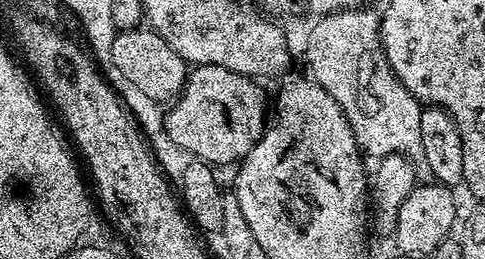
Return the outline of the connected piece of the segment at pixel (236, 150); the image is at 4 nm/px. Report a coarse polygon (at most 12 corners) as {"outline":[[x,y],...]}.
{"outline":[[195,66],[165,138],[195,160],[237,164],[268,126],[248,75]]}

